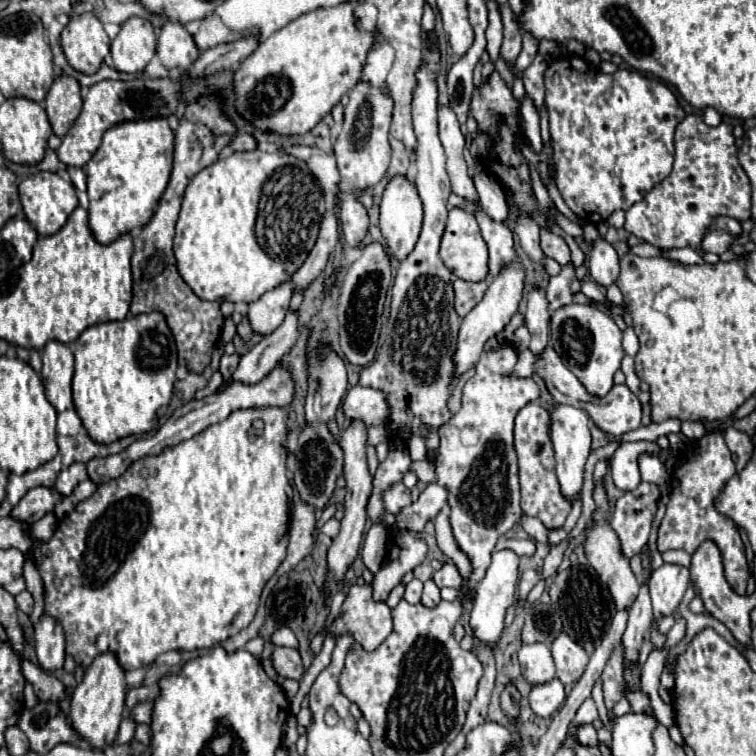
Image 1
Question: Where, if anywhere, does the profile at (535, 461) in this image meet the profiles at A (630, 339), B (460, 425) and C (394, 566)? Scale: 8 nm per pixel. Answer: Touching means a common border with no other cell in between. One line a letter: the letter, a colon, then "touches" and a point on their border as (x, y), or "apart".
A: apart
B: touches (516, 455)
C: apart

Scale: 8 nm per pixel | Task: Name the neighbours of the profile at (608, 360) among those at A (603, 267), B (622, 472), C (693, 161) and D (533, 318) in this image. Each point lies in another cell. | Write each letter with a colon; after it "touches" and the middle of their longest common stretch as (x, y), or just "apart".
A: apart
B: apart
C: apart
D: touches (549, 327)

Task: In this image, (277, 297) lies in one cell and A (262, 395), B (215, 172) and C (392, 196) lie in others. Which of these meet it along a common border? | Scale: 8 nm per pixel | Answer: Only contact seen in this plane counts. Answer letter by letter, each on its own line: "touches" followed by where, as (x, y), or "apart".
A: apart
B: touches (268, 290)
C: apart

